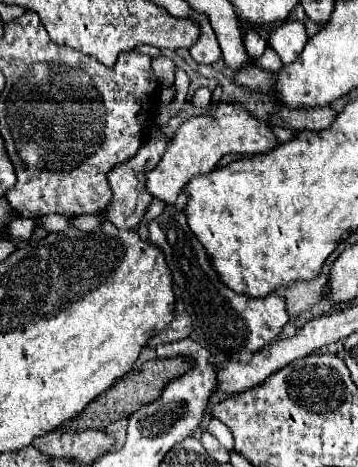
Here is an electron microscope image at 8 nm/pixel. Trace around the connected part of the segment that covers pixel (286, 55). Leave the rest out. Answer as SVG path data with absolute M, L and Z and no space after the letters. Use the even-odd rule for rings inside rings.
M287 20L283 26L275 28L275 32L269 36L269 46L279 54L285 66L297 60L297 56L305 48L305 42L307 42L305 26L297 20Z

